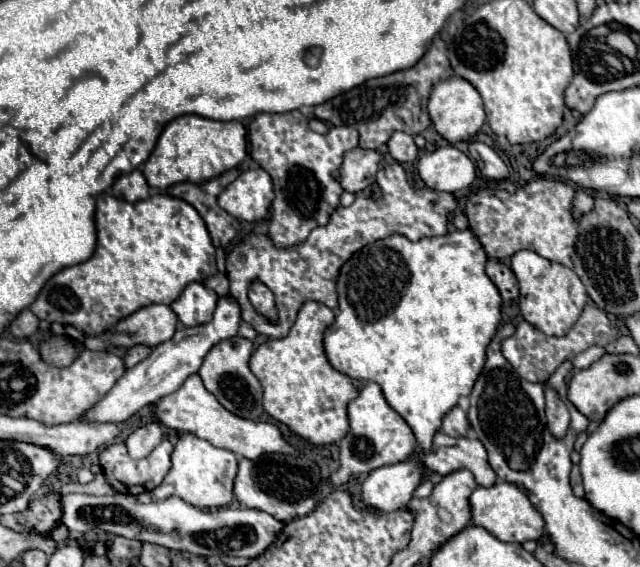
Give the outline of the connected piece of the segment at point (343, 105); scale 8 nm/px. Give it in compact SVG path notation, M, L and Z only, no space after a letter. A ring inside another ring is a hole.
M434 37L428 51L424 53L424 57L414 67L410 67L406 71L396 71L396 73L386 75L386 77L370 79L370 81L354 87L352 91L336 95L328 103L316 105L314 117L324 121L324 123L330 123L334 127L356 129L360 135L358 147L362 147L362 149L382 149L392 131L400 129L404 133L418 135L420 131L424 131L430 125L430 119L426 115L426 103L428 103L432 83L438 83L450 75L452 75L452 71L450 71L450 63L446 57L446 45L440 37ZM400 111L412 113L410 125L404 125Z

